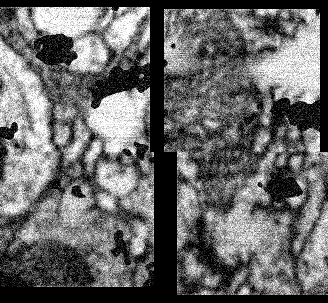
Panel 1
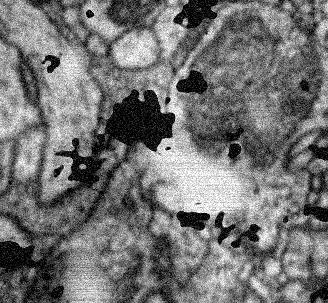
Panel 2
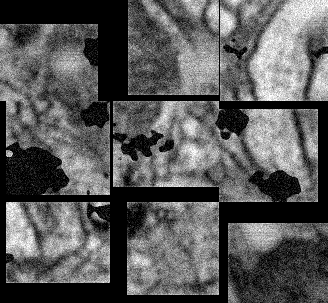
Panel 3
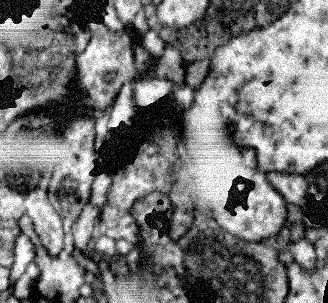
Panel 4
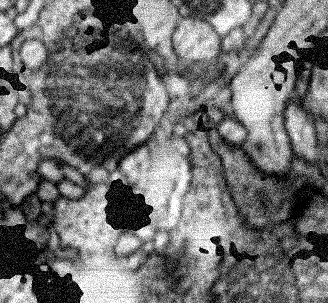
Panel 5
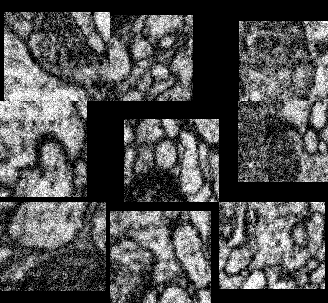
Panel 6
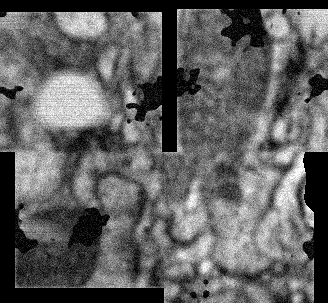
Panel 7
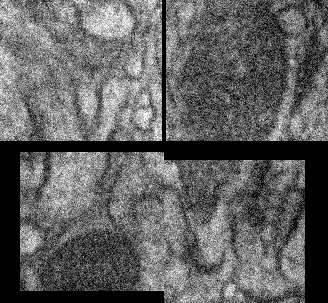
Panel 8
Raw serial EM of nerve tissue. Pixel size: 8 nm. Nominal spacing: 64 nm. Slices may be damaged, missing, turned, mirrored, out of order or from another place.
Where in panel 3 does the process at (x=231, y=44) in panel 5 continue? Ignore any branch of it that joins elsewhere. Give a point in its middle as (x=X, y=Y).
(x=251, y=9)

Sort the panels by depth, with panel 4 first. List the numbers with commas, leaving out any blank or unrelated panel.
4, 6, 7, 8, 1, 3, 2, 5

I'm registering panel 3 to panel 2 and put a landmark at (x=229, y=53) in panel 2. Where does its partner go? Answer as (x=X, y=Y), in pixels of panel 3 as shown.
(x=134, y=26)

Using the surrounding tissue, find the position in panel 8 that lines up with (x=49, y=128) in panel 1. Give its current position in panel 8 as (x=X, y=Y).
(x=76, y=98)

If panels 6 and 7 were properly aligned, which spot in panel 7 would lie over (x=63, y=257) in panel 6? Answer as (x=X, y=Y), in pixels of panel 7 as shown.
(x=46, y=216)

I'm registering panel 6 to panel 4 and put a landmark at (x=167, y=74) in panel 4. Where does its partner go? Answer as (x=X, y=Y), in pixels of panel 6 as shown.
(x=153, y=129)

